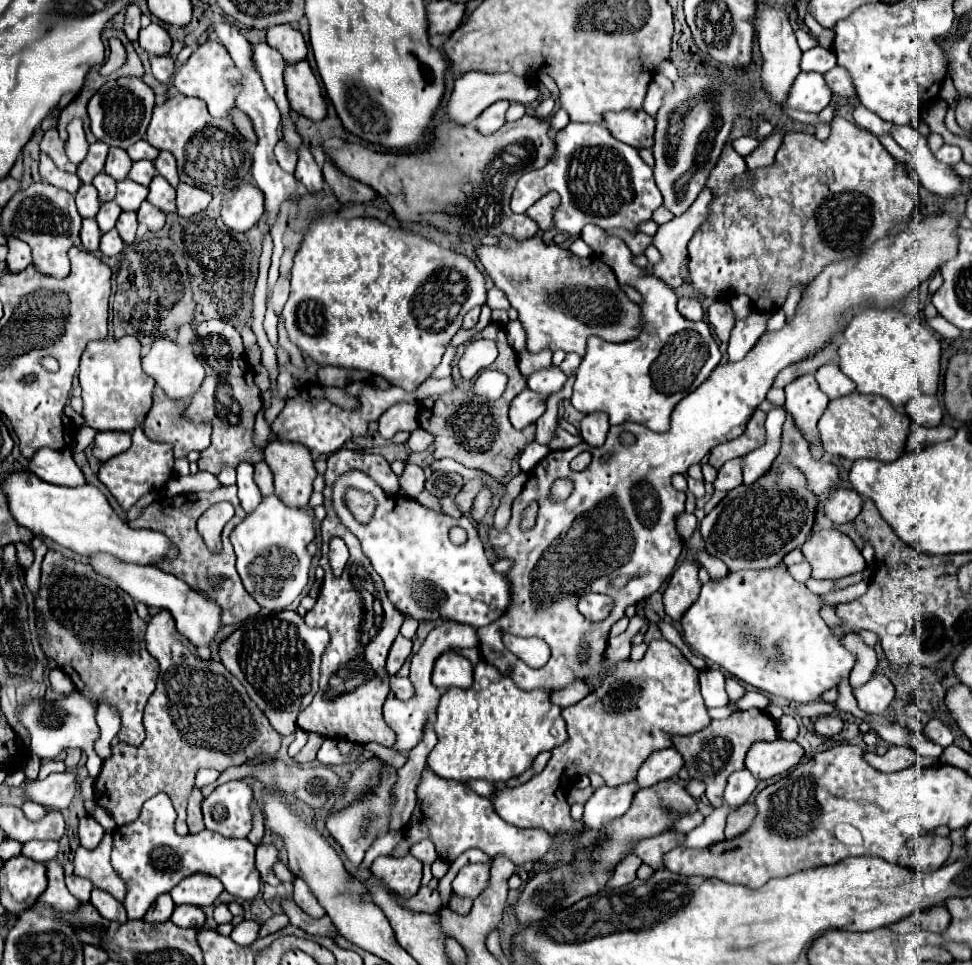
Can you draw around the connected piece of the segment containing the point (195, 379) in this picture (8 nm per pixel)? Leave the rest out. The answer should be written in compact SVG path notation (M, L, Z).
M158 337L150 353L142 359L142 369L156 379L170 399L186 399L204 381L204 367L192 347L180 347L170 339Z

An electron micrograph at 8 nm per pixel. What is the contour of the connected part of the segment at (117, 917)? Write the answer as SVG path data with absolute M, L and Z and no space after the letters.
M98 887L92 889L92 897L90 897L90 903L98 909L98 913L104 917L104 919L110 919L110 921L118 921L118 923L126 923L126 909L120 901L112 899L112 895L108 895L106 891L100 891Z

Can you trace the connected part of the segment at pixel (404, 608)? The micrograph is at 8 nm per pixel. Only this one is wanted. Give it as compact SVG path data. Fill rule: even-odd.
M348 471L346 475L338 477L338 481L334 483L334 509L338 513L338 517L342 519L342 523L360 539L362 543L362 551L364 555L372 561L372 567L376 569L376 573L384 579L386 585L386 593L390 597L390 601L404 613L410 615L414 619L452 619L458 623L468 623L472 627L484 627L494 623L500 615L504 615L504 611L508 611L510 603L512 603L512 583L508 579L506 573L496 573L484 553L482 541L478 539L478 531L472 525L472 521L468 517L460 517L460 519L450 519L438 511L426 509L422 507L418 501L414 499L404 499L398 495L384 495L384 491L362 471ZM350 489L358 489L364 493L370 493L378 505L374 511L374 517L368 523L360 523L352 511L348 509L344 495ZM450 527L462 527L468 533L468 539L464 545L454 545L448 539L448 531Z

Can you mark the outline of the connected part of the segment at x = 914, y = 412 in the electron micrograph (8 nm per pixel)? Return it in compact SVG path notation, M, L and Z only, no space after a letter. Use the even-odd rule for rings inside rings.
M918 395L906 405L906 413L922 427L936 427L942 421L942 407L934 395Z

